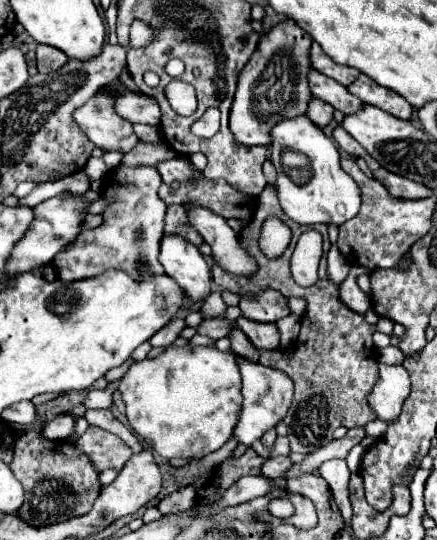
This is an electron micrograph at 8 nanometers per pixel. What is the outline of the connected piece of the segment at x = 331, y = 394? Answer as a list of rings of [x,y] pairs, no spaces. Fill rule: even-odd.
[[[267,186],[261,192],[255,216],[253,216],[251,224],[245,230],[241,230],[239,238],[241,238],[241,246],[257,260],[259,272],[253,278],[237,278],[237,276],[229,276],[229,272],[221,270],[215,264],[213,266],[213,282],[215,284],[219,284],[223,290],[229,290],[237,296],[257,296],[266,288],[272,288],[281,292],[283,296],[299,296],[299,298],[307,300],[307,312],[301,322],[301,332],[299,332],[299,340],[295,342],[297,348],[293,352],[293,358],[287,360],[281,356],[279,350],[269,350],[269,352],[261,352],[259,362],[263,366],[271,366],[271,368],[287,372],[287,376],[295,382],[295,396],[293,396],[291,408],[283,422],[289,428],[287,438],[289,438],[291,452],[311,454],[317,448],[327,446],[333,438],[333,432],[339,426],[345,426],[345,428],[365,426],[367,422],[373,422],[377,418],[373,408],[367,404],[367,396],[371,394],[375,382],[379,380],[379,368],[377,368],[377,360],[373,354],[373,340],[371,340],[375,326],[367,324],[363,314],[353,312],[339,300],[339,284],[331,282],[327,276],[327,252],[331,246],[329,236],[327,236],[327,226],[323,226],[323,224],[301,226],[301,224],[295,224],[293,220],[289,220],[287,214],[283,212],[283,208],[279,206],[277,192],[271,190],[271,186]],[[269,214],[281,218],[293,232],[293,240],[291,240],[289,248],[277,260],[267,260],[257,244],[261,224]],[[311,228],[315,228],[323,236],[323,260],[319,266],[317,284],[313,284],[309,288],[301,288],[299,284],[295,284],[295,280],[291,276],[289,258],[291,258],[291,252],[293,252],[299,236]]]

